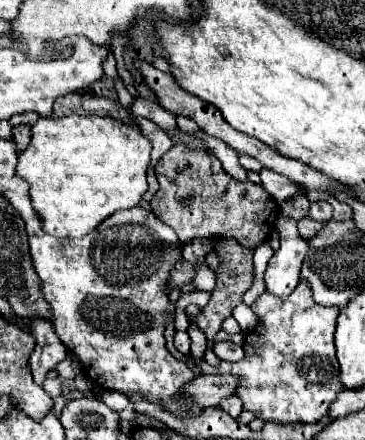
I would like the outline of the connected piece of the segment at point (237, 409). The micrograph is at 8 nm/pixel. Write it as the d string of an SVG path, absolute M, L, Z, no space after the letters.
M230 396L230 398L224 398L216 408L224 410L224 412L230 414L232 418L236 418L236 416L240 416L240 412L242 412L242 402L238 402L238 398Z

